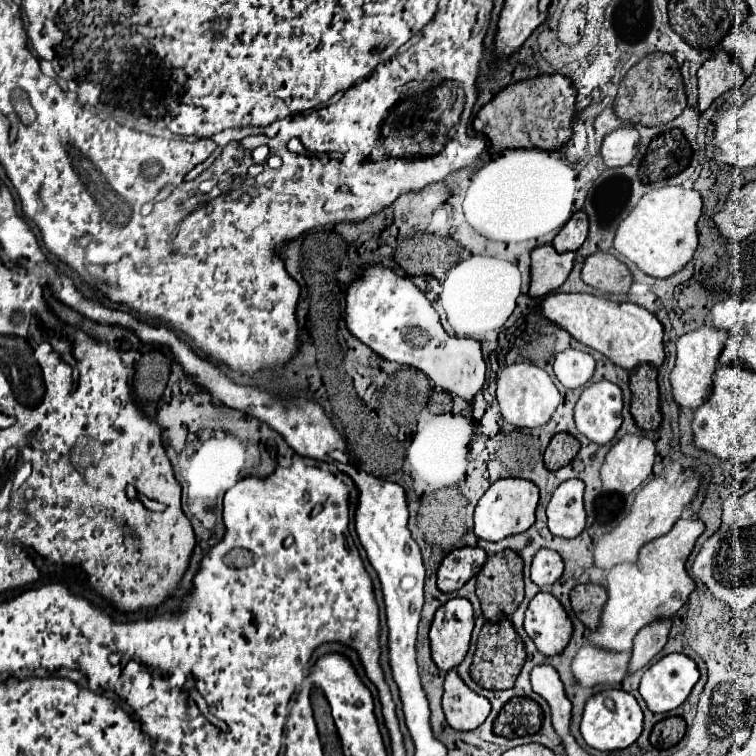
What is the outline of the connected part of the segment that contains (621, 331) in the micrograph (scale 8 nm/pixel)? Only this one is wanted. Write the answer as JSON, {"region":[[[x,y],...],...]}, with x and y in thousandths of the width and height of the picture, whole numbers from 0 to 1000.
{"region":[[[728,388],[712,403],[712,414],[738,435],[749,435],[762,451],[788,462],[810,480],[831,491],[836,491],[836,485],[844,485],[844,480],[873,485],[878,478],[878,433],[868,417],[841,401],[812,401],[802,393],[778,388]]]}

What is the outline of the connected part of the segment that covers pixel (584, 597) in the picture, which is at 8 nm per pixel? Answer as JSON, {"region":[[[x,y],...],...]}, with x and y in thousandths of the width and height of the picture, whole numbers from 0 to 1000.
{"region":[[[786,771],[765,774],[754,784],[754,798],[757,798],[757,806],[759,806],[762,816],[780,835],[786,835],[791,829],[791,819],[794,819],[794,811],[796,811],[796,803],[799,803],[802,792],[804,792],[802,779],[796,774],[786,774]]]}

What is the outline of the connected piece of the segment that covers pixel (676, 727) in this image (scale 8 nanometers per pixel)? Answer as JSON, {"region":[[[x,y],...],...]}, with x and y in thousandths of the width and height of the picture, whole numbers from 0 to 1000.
{"region":[[[881,948],[862,962],[860,983],[868,991],[886,991],[905,975],[905,970],[907,970],[907,956],[902,948]]]}

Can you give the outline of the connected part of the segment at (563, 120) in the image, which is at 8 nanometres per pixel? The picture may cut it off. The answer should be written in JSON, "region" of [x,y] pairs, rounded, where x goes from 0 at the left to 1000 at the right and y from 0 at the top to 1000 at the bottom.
{"region":[[[733,97],[672,112],[632,147],[624,168],[630,176],[646,181],[648,202],[661,202],[667,197],[738,200],[757,181],[759,155],[762,118],[751,102]]]}

